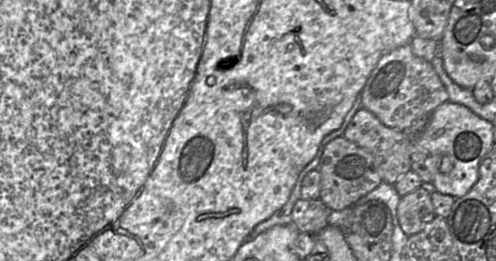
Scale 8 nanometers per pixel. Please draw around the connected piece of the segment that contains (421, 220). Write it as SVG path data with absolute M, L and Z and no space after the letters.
M423 187L400 198L397 217L407 236L422 231L435 218L430 192Z

